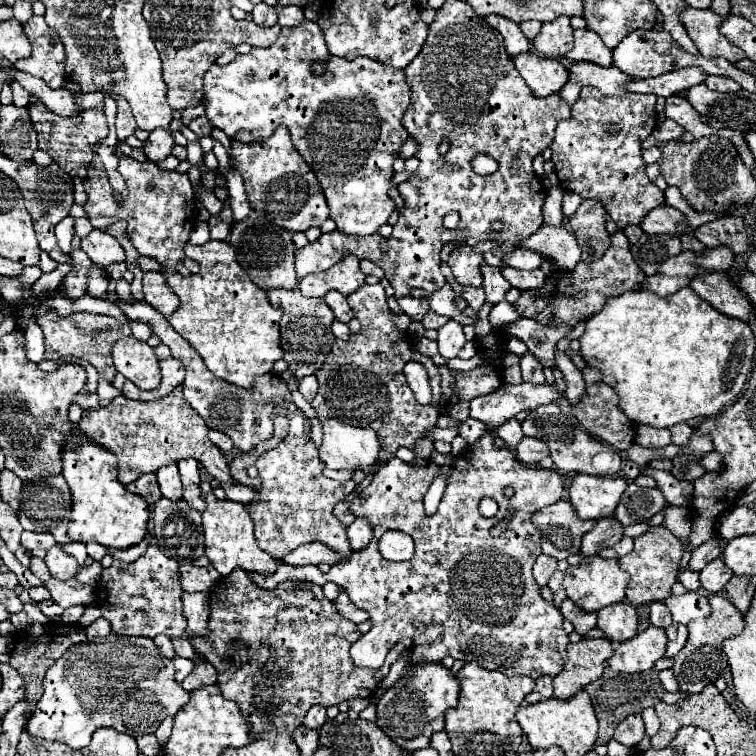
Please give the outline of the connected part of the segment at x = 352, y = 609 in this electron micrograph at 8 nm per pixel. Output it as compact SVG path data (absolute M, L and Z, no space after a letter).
M345 589L339 591L339 595L337 595L337 599L335 599L335 607L337 607L337 611L339 611L345 619L349 619L349 621L353 621L353 623L363 623L363 621L369 619L369 615L367 615L363 609L359 609L357 605L351 603L349 595L345 593Z

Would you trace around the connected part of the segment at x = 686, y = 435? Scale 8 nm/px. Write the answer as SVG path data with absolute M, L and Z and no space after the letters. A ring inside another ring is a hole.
M685 423L671 427L671 443L675 443L675 445L687 445L691 435L693 435L693 427L689 427Z

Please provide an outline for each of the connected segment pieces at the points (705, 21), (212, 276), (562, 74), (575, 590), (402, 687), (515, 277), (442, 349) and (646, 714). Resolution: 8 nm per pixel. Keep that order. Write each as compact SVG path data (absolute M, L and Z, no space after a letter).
M687 7L681 13L681 21L691 39L695 39L703 57L725 57L731 63L745 59L739 47L731 45L731 41L719 33L719 15L711 9L693 9Z
M207 241L205 245L187 243L185 255L199 263L199 273L181 275L167 271L167 285L179 295L181 305L169 317L171 327L187 339L203 357L209 371L237 387L251 389L253 377L273 371L273 363L283 357L279 345L281 309L273 309L267 293L261 291L239 267L235 249L227 241Z
M521 53L513 57L513 63L535 97L559 93L569 77L569 71L557 59L539 57L535 53Z
M599 555L583 559L577 567L567 567L563 573L563 587L567 597L579 605L583 611L599 611L601 607L625 601L625 587L629 583L629 575L619 567L617 559L603 559Z
M413 663L407 669L407 675L403 675L393 687L387 689L387 693L379 699L377 703L377 725L405 751L413 753L417 749L429 747L429 739L433 733L443 731L445 727L445 711L449 707L457 705L457 695L459 695L459 679L447 669L443 663Z
M503 267L503 277L511 283L511 287L517 287L517 289L539 289L543 287L547 275L541 271L541 269L535 269L535 271L523 271L523 269L515 269L515 267Z
M449 319L441 329L439 329L439 353L447 359L457 357L457 353L461 351L461 347L465 345L465 333L463 333L463 325Z
M647 709L641 713L643 715L643 721L645 721L645 731L647 735L655 735L659 731L659 717L655 715L655 709Z

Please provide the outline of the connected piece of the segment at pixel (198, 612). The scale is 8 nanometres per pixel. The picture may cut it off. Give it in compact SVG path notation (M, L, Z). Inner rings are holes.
M183 593L183 615L187 617L187 637L207 635L209 593Z

